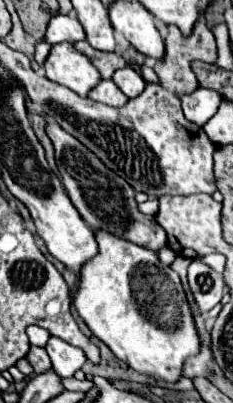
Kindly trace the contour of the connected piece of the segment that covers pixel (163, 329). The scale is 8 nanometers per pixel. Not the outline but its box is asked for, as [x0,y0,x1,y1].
[74,229,200,381]

